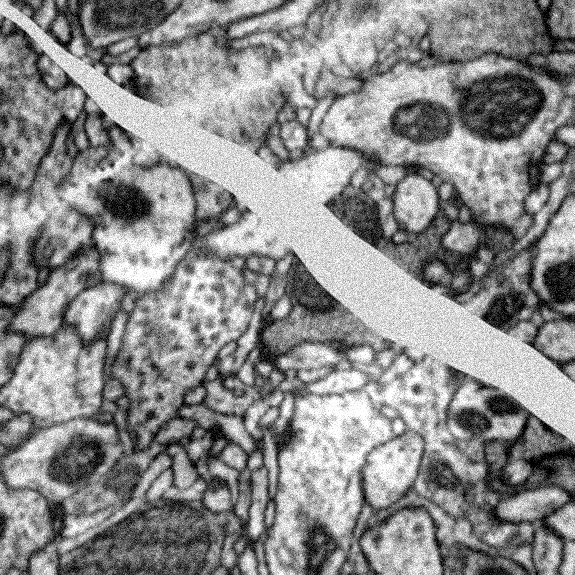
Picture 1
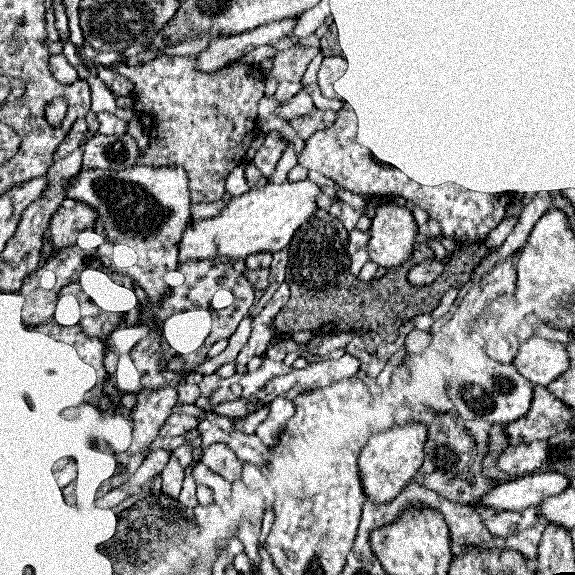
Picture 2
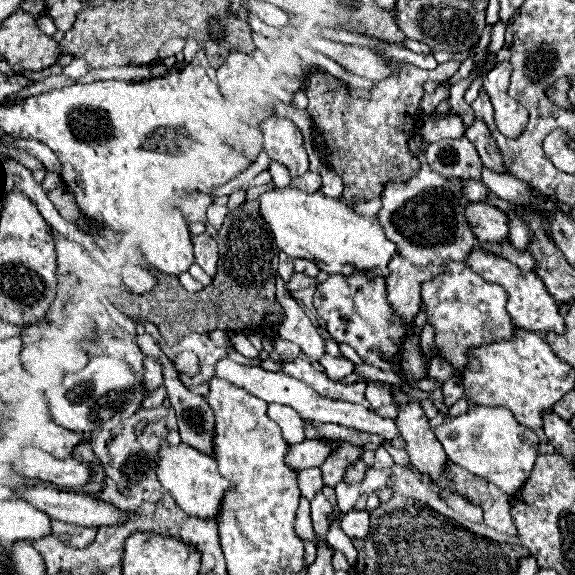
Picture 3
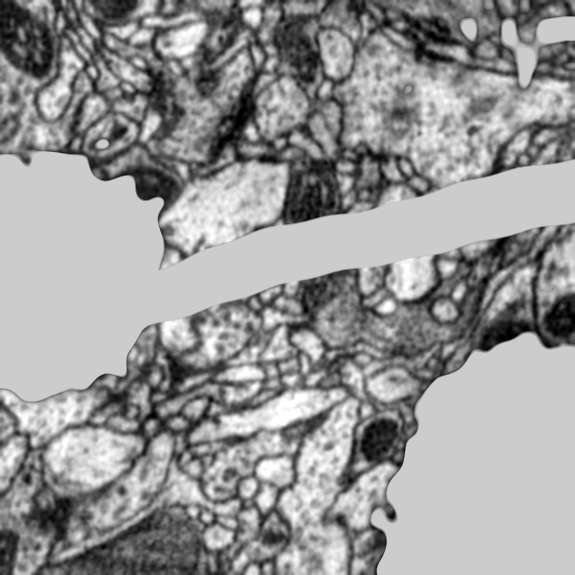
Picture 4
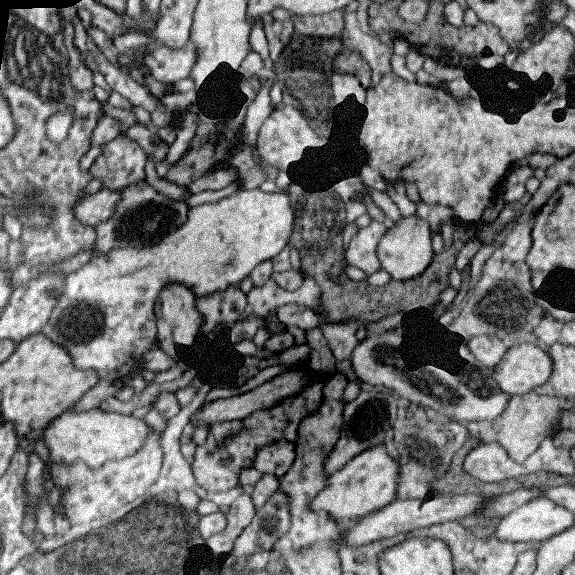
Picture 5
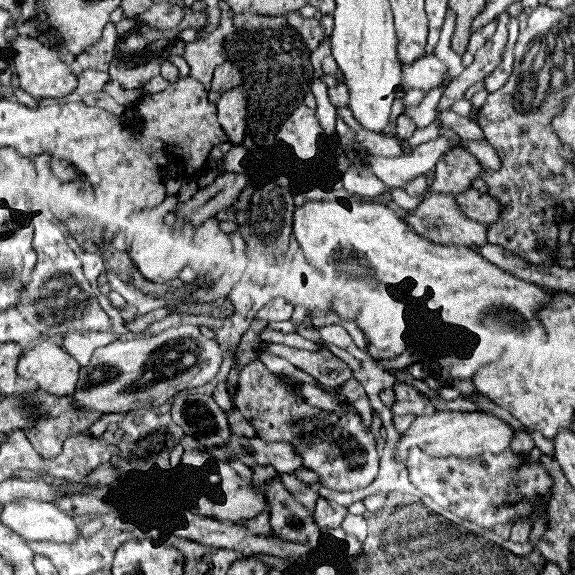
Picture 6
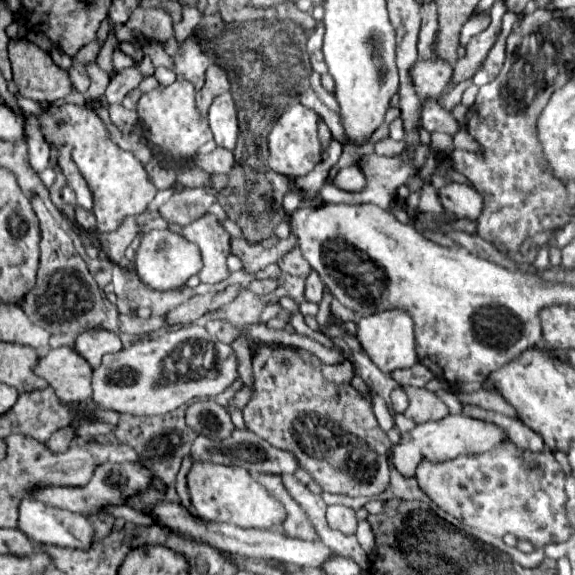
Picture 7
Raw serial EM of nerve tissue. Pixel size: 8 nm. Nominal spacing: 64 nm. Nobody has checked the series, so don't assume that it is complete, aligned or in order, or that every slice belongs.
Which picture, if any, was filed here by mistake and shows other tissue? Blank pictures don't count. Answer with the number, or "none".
none

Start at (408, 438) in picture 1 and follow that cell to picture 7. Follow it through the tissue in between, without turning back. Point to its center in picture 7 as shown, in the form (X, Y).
(228, 494)

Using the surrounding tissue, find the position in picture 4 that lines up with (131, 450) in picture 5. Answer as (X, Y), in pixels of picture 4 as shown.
(136, 468)

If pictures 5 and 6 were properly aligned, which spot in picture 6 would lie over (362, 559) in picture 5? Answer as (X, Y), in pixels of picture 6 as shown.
(204, 556)

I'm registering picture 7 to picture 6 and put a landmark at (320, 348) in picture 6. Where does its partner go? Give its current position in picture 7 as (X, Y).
(328, 351)

